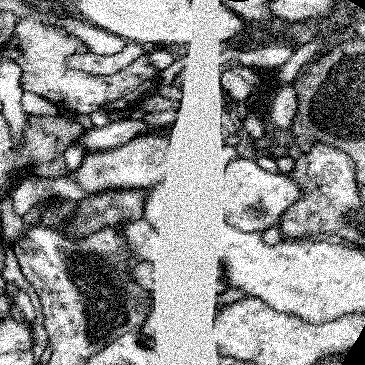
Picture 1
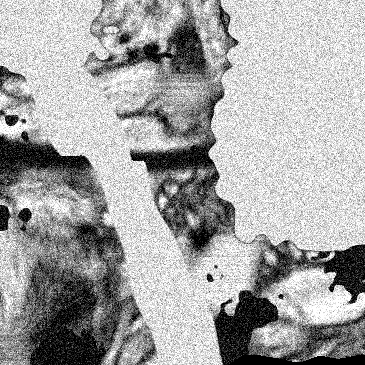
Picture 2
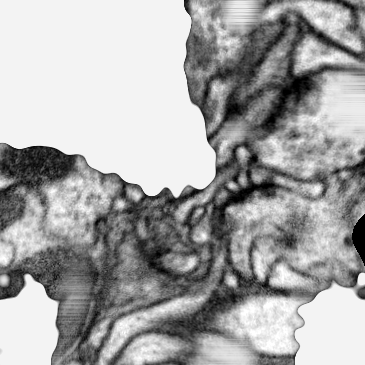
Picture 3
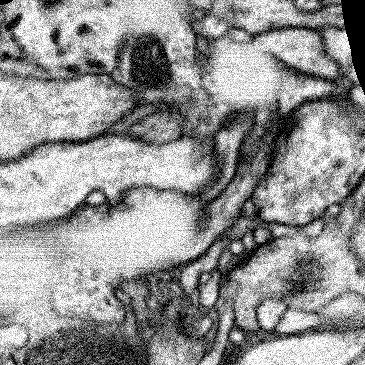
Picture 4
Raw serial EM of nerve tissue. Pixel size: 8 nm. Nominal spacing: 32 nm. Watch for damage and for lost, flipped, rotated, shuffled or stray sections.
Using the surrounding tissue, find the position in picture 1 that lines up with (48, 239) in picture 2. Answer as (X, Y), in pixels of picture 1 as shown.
(334, 144)

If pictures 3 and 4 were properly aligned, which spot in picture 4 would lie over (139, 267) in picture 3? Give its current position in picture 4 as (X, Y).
(170, 336)

